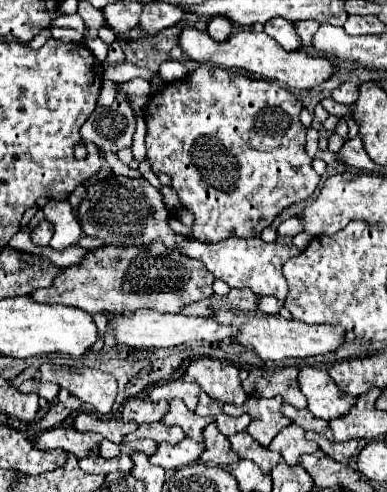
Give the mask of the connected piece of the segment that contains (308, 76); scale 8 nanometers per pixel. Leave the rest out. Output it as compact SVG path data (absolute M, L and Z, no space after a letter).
M184 27L178 35L178 47L196 63L210 63L224 69L232 69L232 67L246 69L262 79L286 83L292 89L312 89L320 85L322 81L326 81L334 71L334 63L330 59L308 55L304 49L284 51L280 49L280 45L276 45L276 41L272 41L272 37L268 37L266 33L256 33L256 31L240 31L240 33L230 35L228 41L218 43L206 31Z

